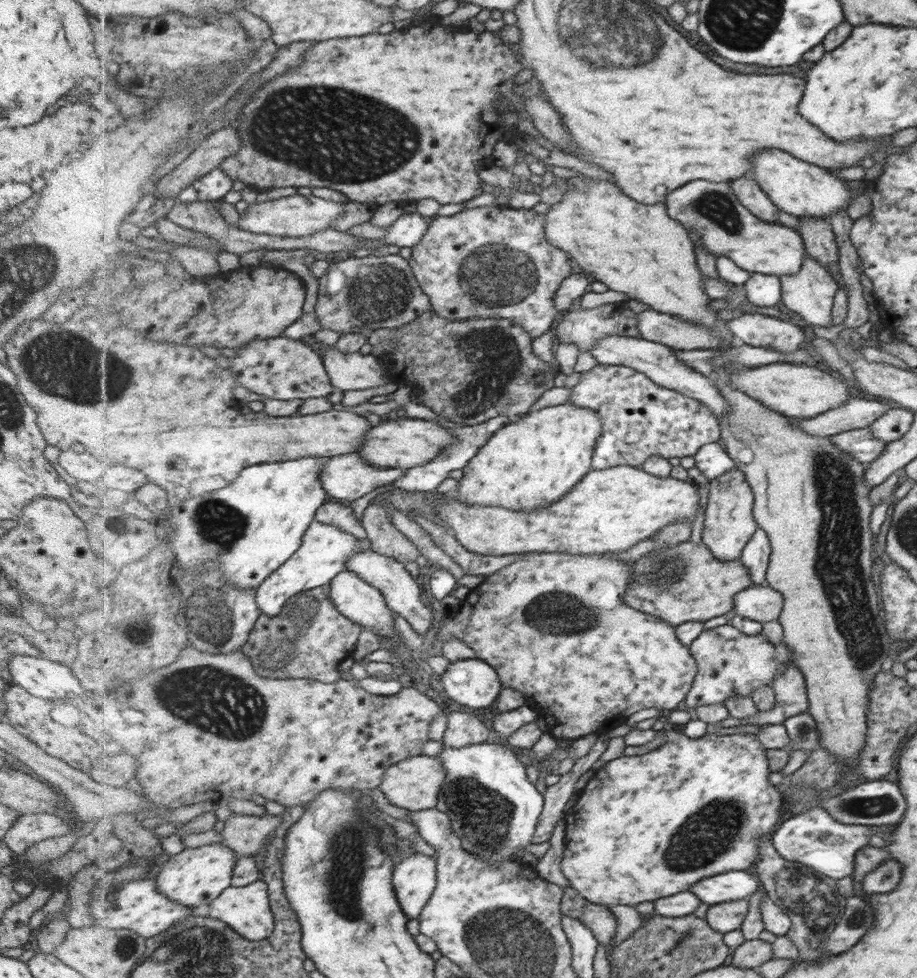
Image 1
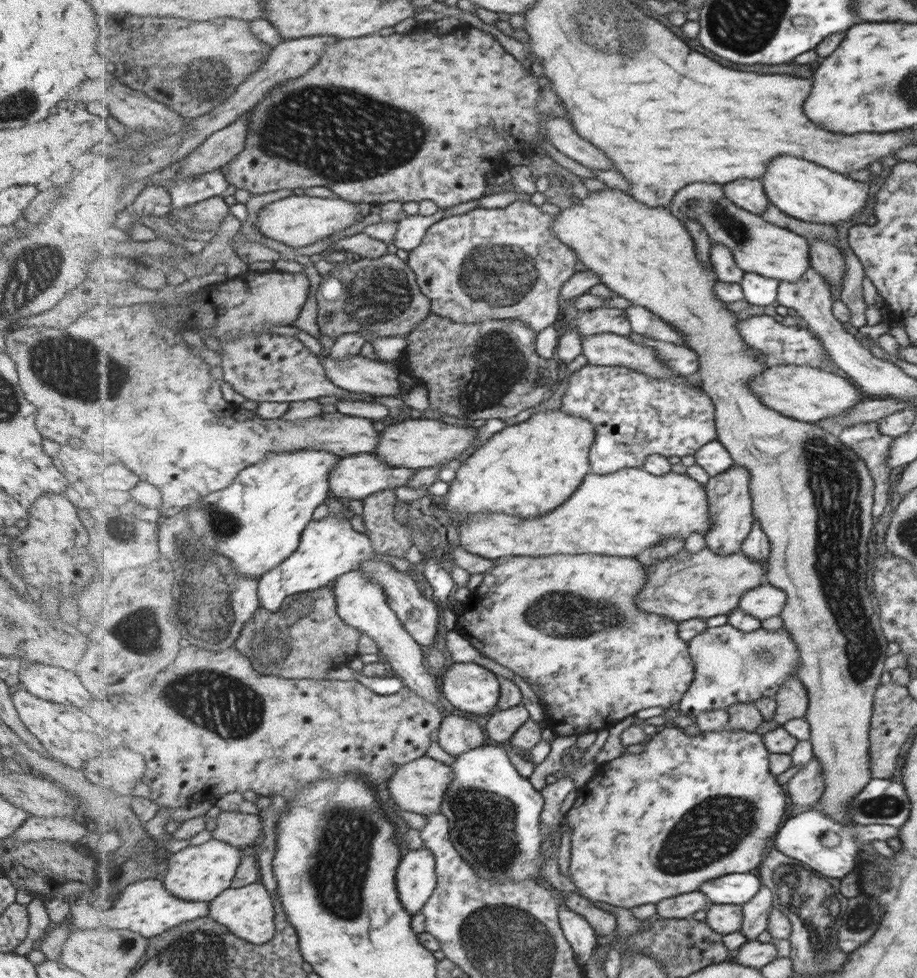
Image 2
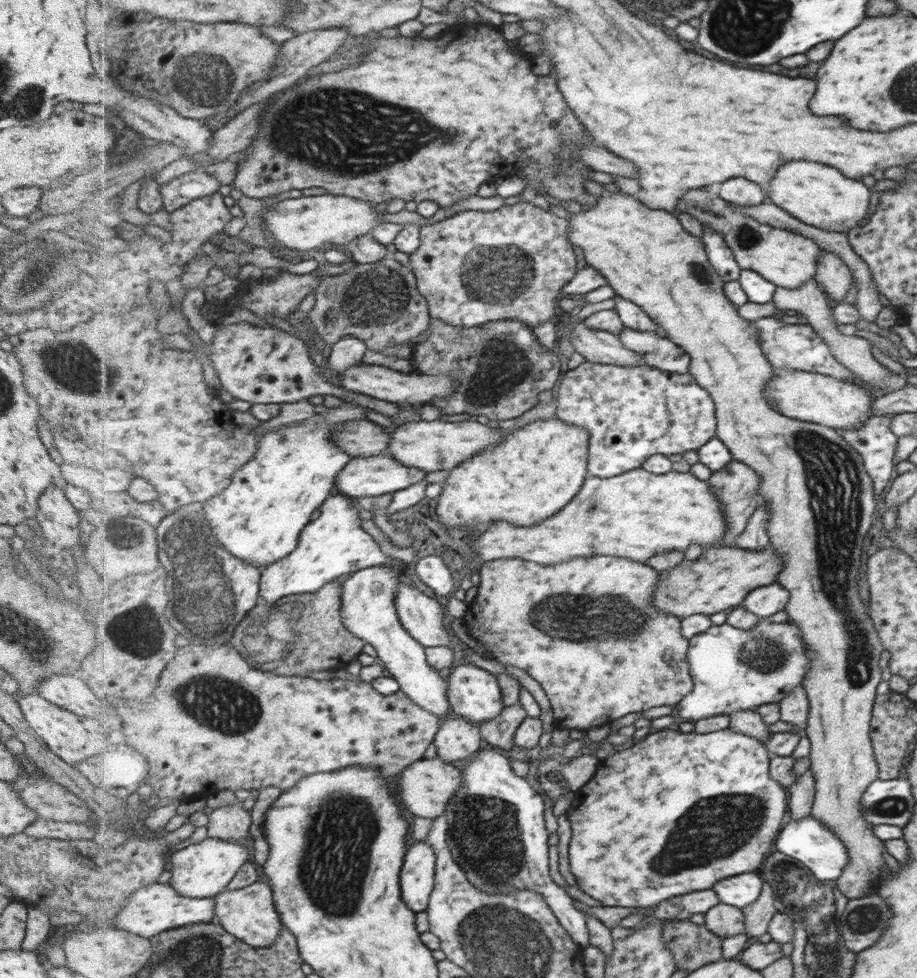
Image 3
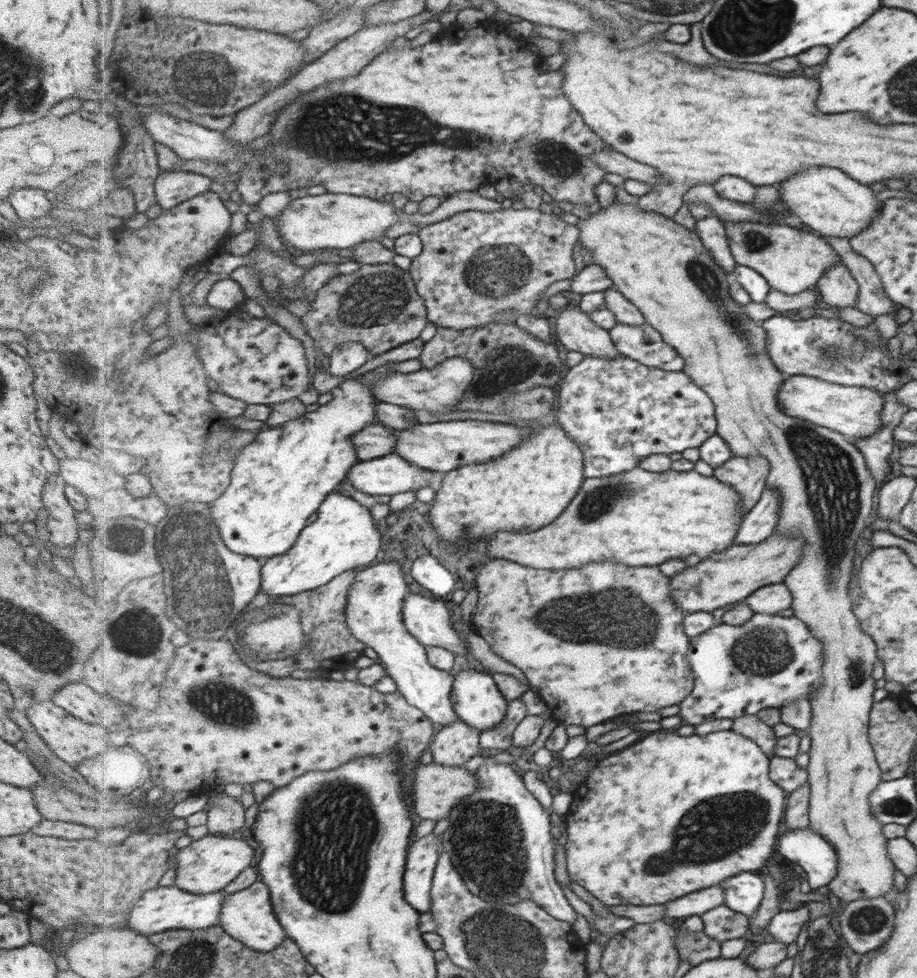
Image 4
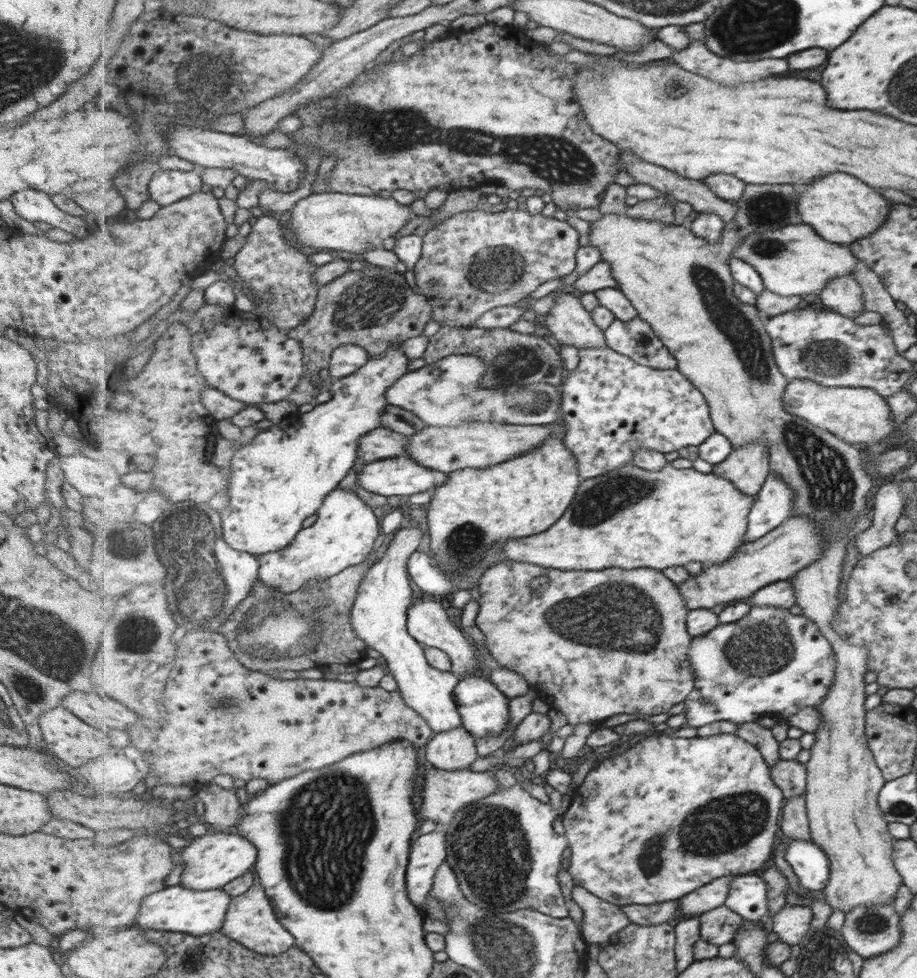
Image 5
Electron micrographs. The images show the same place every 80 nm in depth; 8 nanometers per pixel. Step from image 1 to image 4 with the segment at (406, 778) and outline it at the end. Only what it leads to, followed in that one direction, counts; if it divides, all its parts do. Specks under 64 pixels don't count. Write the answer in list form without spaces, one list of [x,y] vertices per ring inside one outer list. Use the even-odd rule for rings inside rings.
[[[432,761],[426,765],[419,763],[414,773],[412,802],[415,813],[421,819],[435,821],[448,819],[451,811],[461,801],[465,801],[469,796],[478,792],[482,786],[482,782],[475,772],[472,773],[461,766],[443,766]]]

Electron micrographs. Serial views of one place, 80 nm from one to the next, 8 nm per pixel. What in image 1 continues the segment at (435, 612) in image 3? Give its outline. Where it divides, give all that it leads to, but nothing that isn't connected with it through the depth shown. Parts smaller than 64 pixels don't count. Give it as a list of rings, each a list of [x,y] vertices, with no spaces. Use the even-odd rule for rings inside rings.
[[[373,549],[362,550],[354,554],[348,562],[347,570],[356,572],[363,580],[378,588],[384,595],[387,604],[396,614],[400,614],[411,626],[422,636],[425,636],[433,624],[433,608],[425,601],[421,595],[419,581],[411,576],[403,562],[396,558],[383,556]]]

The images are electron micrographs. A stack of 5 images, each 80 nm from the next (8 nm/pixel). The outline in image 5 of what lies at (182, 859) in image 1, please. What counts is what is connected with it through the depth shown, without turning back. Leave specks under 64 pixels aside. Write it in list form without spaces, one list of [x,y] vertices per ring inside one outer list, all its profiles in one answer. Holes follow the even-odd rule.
[[[222,831],[214,834],[207,834],[197,837],[187,847],[182,849],[181,856],[184,860],[185,867],[181,875],[181,885],[198,891],[206,891],[213,889],[222,889],[225,884],[233,882],[235,878],[243,876],[247,870],[251,870],[258,862],[258,848],[247,837],[239,833],[227,833]]]

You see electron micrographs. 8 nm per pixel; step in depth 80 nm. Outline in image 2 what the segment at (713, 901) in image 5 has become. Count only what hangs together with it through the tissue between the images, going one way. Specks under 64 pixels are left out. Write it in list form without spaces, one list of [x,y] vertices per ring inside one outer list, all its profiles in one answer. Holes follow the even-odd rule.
[[[699,890],[662,900],[657,908],[662,918],[687,919],[700,910],[708,909],[711,904],[710,898]]]

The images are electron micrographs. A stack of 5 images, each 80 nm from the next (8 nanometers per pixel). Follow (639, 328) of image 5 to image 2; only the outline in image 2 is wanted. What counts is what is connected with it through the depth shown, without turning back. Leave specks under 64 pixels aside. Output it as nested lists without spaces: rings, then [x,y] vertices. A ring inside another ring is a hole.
[[[631,333],[628,336],[631,340],[650,346],[657,351],[658,358],[673,370],[684,376],[696,375],[699,370],[699,355],[692,349],[685,345],[681,346],[675,343],[658,341],[654,338],[647,338],[646,336]]]

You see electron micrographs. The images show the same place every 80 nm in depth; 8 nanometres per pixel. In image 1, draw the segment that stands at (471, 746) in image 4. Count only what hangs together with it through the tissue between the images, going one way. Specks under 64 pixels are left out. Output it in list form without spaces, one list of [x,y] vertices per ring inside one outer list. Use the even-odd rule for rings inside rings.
[[[452,712],[447,714],[448,727],[441,741],[455,749],[484,744],[489,738],[489,728],[483,719],[468,713]]]

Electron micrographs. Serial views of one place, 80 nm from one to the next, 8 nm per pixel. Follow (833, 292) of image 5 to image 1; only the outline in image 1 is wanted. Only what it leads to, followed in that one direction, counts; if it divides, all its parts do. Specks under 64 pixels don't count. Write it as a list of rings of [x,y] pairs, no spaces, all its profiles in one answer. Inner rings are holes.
[[[815,217],[799,218],[799,229],[796,231],[801,234],[805,255],[817,261],[819,265],[834,269],[836,272],[838,249],[829,220]]]

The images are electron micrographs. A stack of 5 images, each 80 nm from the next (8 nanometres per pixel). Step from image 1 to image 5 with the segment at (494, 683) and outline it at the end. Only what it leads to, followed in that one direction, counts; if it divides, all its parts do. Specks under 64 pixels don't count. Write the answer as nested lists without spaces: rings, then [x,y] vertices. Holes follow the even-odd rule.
[[[479,676],[461,679],[455,696],[462,714],[462,726],[467,729],[475,739],[497,736],[507,729],[510,724],[510,699],[498,689],[490,679],[479,678]]]

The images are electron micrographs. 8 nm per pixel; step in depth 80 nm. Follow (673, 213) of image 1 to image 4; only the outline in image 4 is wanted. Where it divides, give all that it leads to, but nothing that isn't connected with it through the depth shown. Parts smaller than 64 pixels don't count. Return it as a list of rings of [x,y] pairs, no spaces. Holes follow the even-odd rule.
[[[689,203],[692,217],[696,220],[703,218],[719,218],[723,222],[726,231],[729,234],[730,248],[735,261],[743,266],[749,266],[763,275],[768,287],[771,290],[782,292],[783,294],[798,294],[804,290],[813,289],[819,282],[820,276],[833,267],[835,263],[840,263],[839,256],[831,250],[831,246],[825,242],[825,239],[810,232],[803,232],[797,228],[783,225],[763,225],[753,221],[742,221],[741,223],[725,222],[721,217],[715,215],[715,211],[709,207],[709,204]]]

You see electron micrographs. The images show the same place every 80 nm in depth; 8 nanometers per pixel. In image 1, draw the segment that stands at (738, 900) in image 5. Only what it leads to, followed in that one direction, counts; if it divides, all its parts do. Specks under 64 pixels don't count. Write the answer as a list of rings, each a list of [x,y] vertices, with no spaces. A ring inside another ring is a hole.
[[[734,870],[700,880],[689,891],[697,894],[703,903],[714,906],[750,897],[759,890],[759,883],[749,872]]]

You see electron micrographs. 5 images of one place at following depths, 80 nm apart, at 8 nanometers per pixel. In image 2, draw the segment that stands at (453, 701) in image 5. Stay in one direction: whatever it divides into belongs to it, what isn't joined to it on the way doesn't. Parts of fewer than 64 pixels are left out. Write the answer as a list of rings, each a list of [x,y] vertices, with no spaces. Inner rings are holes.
[[[361,569],[341,575],[333,585],[338,602],[338,615],[342,620],[373,638],[379,645],[381,657],[392,667],[397,677],[419,697],[427,699],[429,703],[442,709],[439,704],[440,692],[437,688],[437,678],[423,666],[423,656],[427,651],[414,639],[391,608],[386,588],[376,583]]]

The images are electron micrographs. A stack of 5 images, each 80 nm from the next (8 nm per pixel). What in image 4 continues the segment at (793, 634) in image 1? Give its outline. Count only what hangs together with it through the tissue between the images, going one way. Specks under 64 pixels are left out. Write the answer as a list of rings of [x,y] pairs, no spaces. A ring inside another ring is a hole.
[[[615,202],[608,208],[600,209],[599,212],[591,215],[587,219],[581,220],[581,225],[577,226],[579,227],[579,232],[582,232],[579,242],[585,249],[589,250],[592,264],[597,264],[597,266],[601,266],[607,271],[607,274],[613,279],[614,288],[621,291],[633,304],[639,307],[639,310],[645,315],[647,323],[661,333],[664,341],[675,348],[678,354],[685,359],[684,371],[694,379],[694,383],[699,385],[699,388],[702,388],[714,400],[716,416],[718,417],[719,436],[722,436],[730,444],[733,454],[735,456],[742,456],[741,458],[753,458],[752,456],[761,455],[763,456],[763,460],[767,462],[769,471],[765,479],[765,488],[773,487],[780,494],[780,518],[773,531],[783,533],[784,535],[795,535],[804,540],[800,562],[785,576],[782,583],[787,587],[787,590],[792,596],[790,608],[793,610],[793,616],[802,620],[812,632],[812,635],[818,641],[821,641],[824,646],[822,668],[819,669],[819,674],[821,674],[821,677],[819,677],[821,687],[808,696],[811,718],[806,732],[809,735],[810,747],[807,752],[808,763],[805,769],[807,773],[806,782],[810,789],[809,827],[832,846],[834,854],[838,857],[837,871],[835,871],[834,878],[826,884],[826,893],[831,892],[835,898],[840,900],[840,904],[843,906],[855,900],[883,896],[885,892],[889,892],[893,887],[894,865],[889,857],[889,852],[887,852],[887,842],[889,840],[887,840],[883,834],[883,824],[875,815],[871,815],[869,802],[870,793],[875,791],[876,786],[878,786],[881,781],[882,774],[881,768],[879,768],[879,762],[874,756],[873,746],[868,742],[868,714],[873,704],[873,692],[875,692],[875,681],[871,677],[871,673],[873,663],[878,659],[877,645],[874,643],[874,640],[871,640],[870,636],[860,631],[858,620],[855,618],[851,608],[849,588],[847,588],[849,578],[851,578],[851,576],[849,576],[849,574],[851,574],[851,562],[853,562],[853,556],[855,556],[855,548],[853,548],[853,546],[855,546],[855,540],[859,538],[859,534],[861,534],[861,530],[863,530],[863,526],[865,526],[865,518],[869,516],[871,504],[873,504],[873,492],[875,492],[875,484],[873,484],[874,478],[871,478],[872,474],[869,474],[868,468],[865,468],[866,462],[863,462],[858,448],[855,448],[849,439],[846,439],[838,432],[833,432],[831,429],[823,428],[816,424],[806,424],[806,422],[799,417],[792,417],[782,412],[778,402],[778,396],[785,375],[778,370],[773,360],[771,360],[771,356],[768,355],[766,332],[763,330],[761,323],[755,322],[755,320],[751,320],[751,318],[747,316],[745,305],[742,305],[739,301],[734,299],[730,292],[732,277],[727,274],[722,266],[719,266],[719,264],[713,260],[711,252],[707,250],[699,233],[696,231],[691,232],[691,230],[687,230],[685,226],[677,224],[675,220],[659,213],[641,211],[641,209],[637,207],[637,202],[634,204]]]

